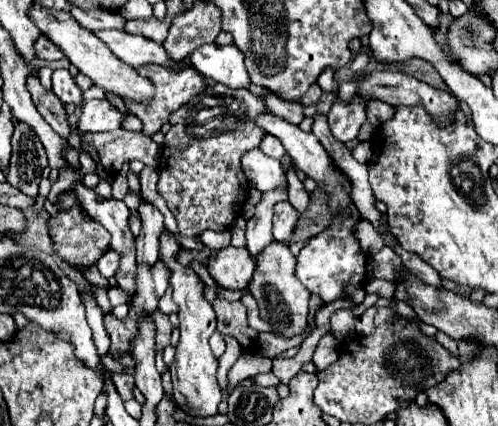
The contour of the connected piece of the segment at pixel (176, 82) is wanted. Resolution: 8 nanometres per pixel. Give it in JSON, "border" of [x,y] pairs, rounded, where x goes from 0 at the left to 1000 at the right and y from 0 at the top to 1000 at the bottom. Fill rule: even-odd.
{"border":[[[376,148],[363,153],[359,167],[327,157],[327,153],[287,153],[287,157],[275,162],[275,171],[307,185],[311,209],[315,209],[311,214],[311,237],[307,237],[307,246],[275,246],[271,237],[251,237],[251,246],[255,246],[259,265],[275,270],[287,284],[287,312],[299,317],[299,322],[307,312],[315,312],[327,289],[339,284],[339,265],[355,261],[363,246],[371,246],[380,232],[388,232],[396,218],[408,218],[420,200],[416,185],[404,171],[396,171],[396,162],[388,162],[388,153],[376,153]]]}

